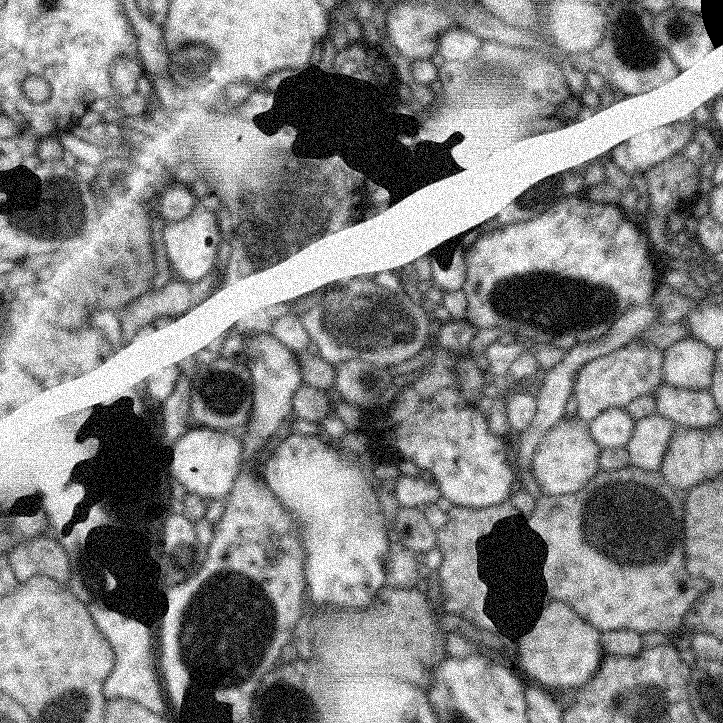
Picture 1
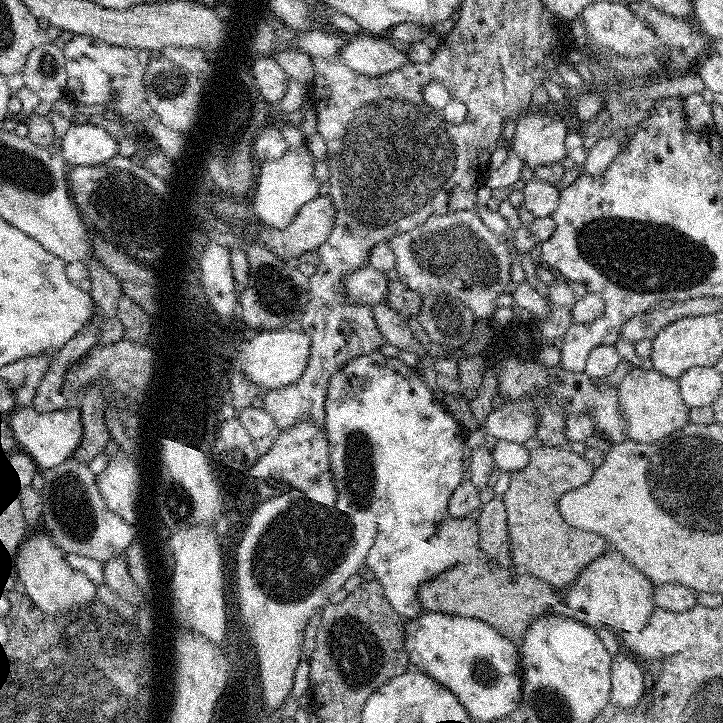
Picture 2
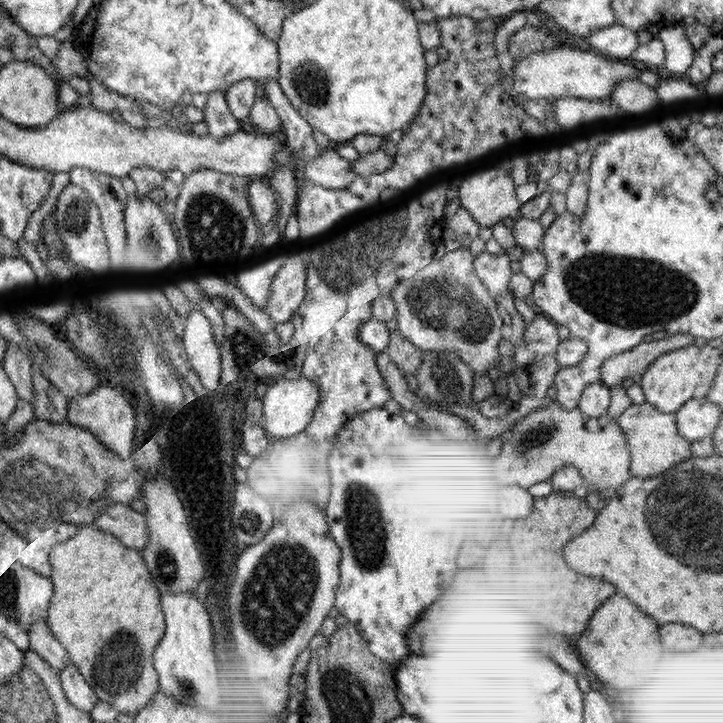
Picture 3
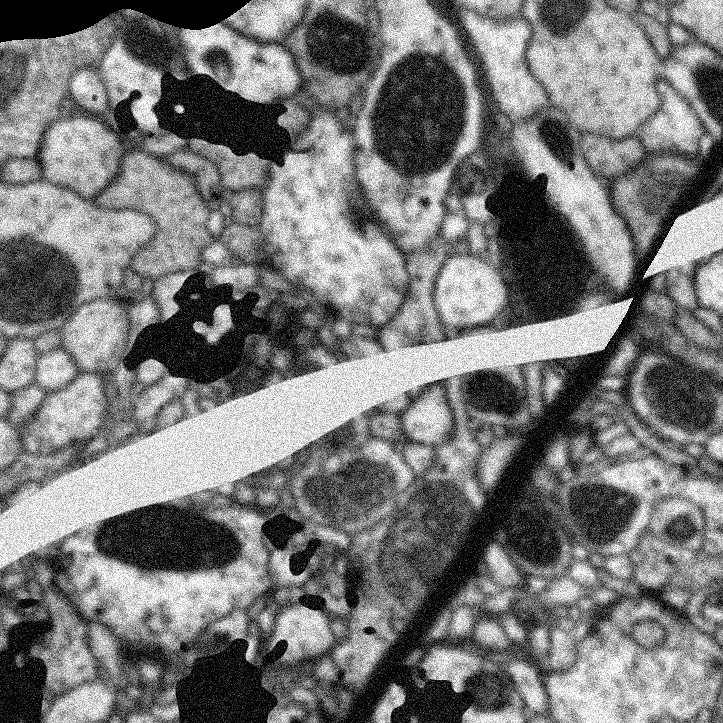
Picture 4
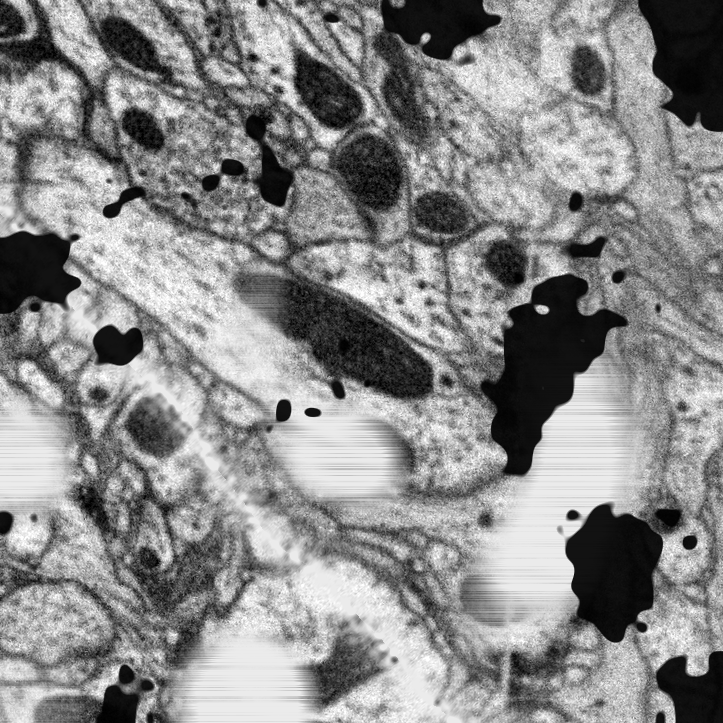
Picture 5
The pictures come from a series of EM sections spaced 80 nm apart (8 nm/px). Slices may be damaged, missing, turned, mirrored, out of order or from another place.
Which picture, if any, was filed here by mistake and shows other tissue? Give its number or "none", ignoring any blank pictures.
5

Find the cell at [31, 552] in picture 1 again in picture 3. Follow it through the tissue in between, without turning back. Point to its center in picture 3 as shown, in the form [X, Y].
[121, 521]

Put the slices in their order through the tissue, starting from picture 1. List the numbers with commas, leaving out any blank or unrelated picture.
1, 4, 2, 3

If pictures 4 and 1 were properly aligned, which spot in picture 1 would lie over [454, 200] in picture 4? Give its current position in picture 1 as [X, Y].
[209, 543]

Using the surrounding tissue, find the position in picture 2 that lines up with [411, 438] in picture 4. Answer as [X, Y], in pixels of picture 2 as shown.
[374, 273]

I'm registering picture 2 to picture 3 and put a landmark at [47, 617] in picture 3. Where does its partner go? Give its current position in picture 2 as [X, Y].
[132, 563]

